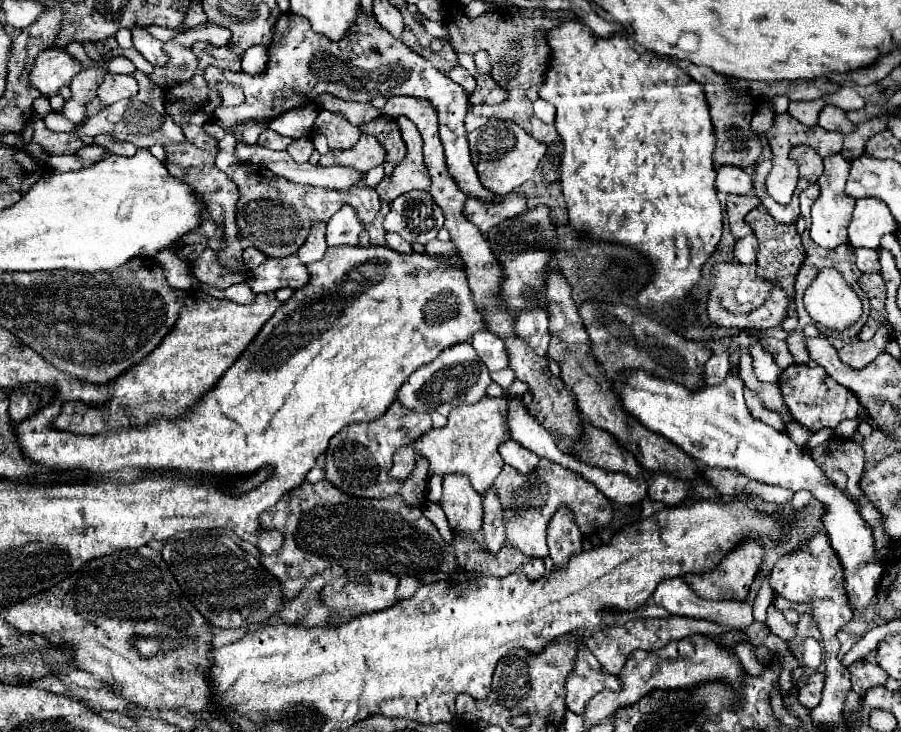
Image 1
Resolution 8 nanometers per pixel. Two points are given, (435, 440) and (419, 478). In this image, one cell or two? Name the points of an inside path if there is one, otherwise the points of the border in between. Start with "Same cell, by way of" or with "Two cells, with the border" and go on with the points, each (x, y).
Two cells, with the border (431, 474), (429, 461), (422, 457), (422, 455), (417, 455), (415, 467), (407, 478), (404, 480), (392, 478)

